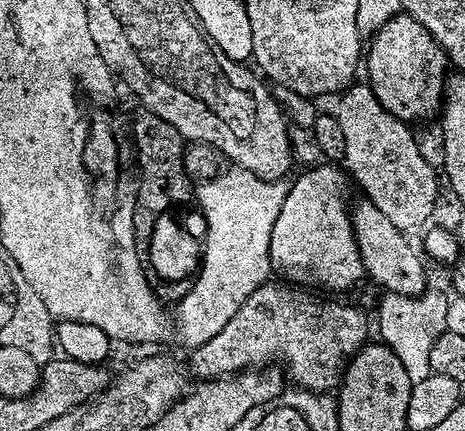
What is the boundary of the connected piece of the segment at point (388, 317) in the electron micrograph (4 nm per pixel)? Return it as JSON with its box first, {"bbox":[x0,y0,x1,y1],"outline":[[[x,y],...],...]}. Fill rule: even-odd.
{"bbox":[375,290,449,381],"outline":[[[426,290],[419,296],[394,296],[384,297],[381,309],[375,316],[375,328],[381,331],[380,339],[385,347],[390,348],[401,360],[401,365],[409,373],[410,381],[421,380],[429,372],[429,355],[437,337],[445,333],[447,322],[447,306],[449,300],[441,292]]]}

